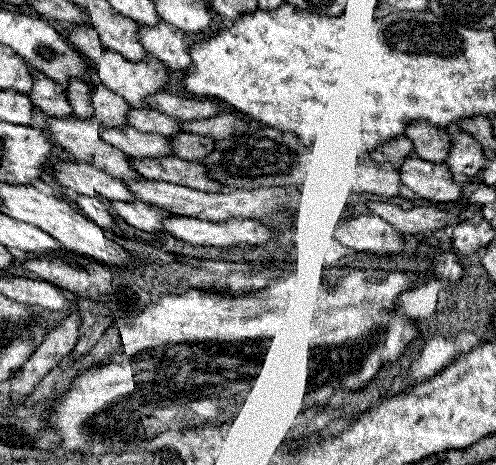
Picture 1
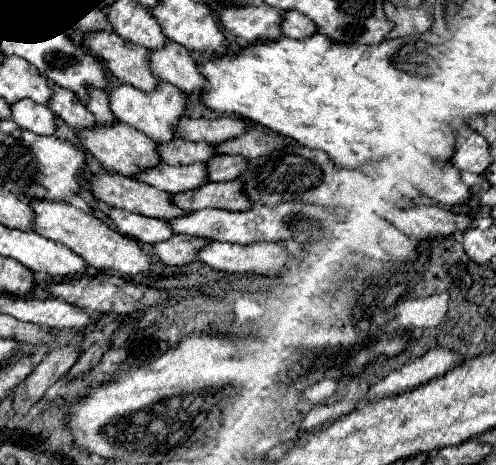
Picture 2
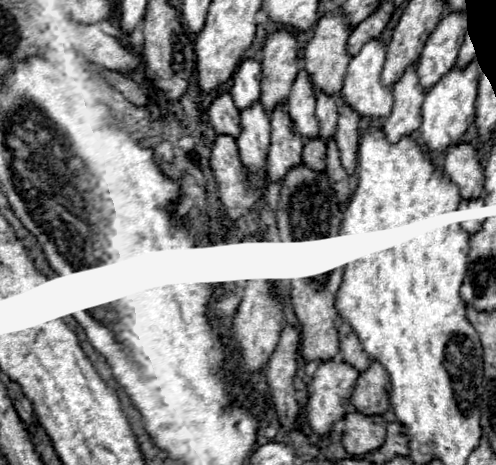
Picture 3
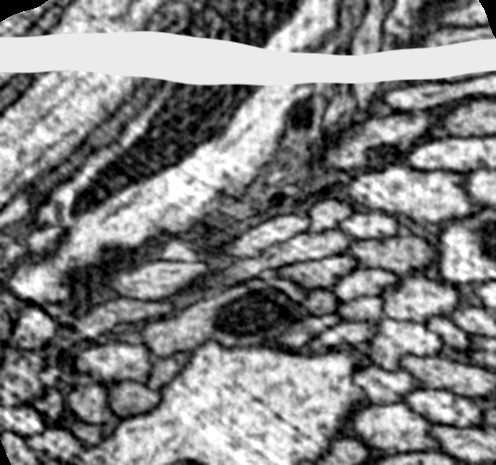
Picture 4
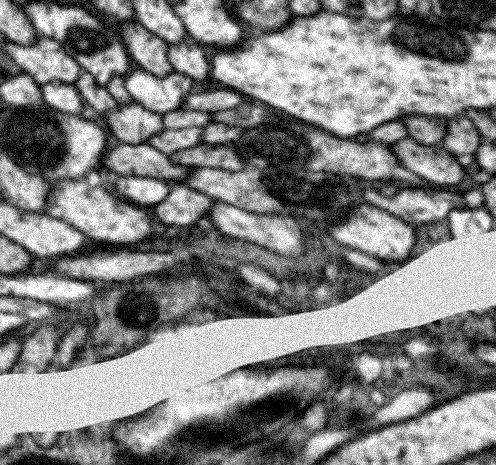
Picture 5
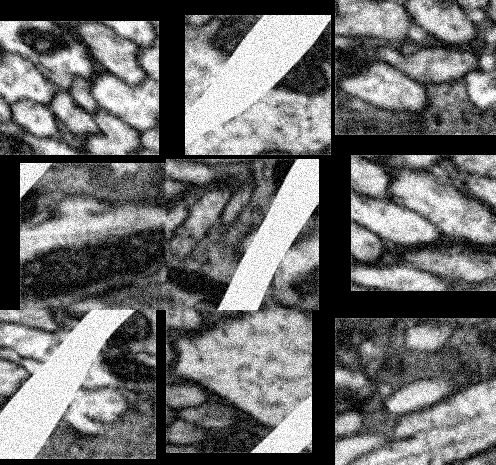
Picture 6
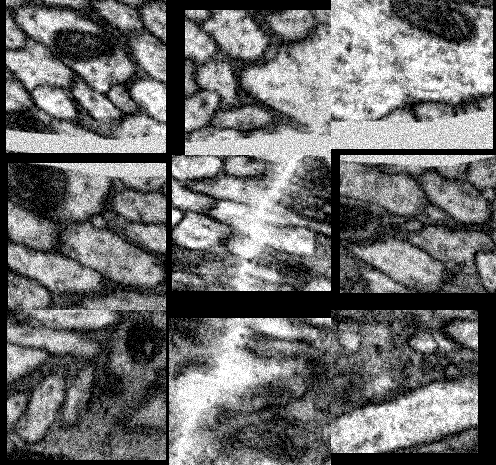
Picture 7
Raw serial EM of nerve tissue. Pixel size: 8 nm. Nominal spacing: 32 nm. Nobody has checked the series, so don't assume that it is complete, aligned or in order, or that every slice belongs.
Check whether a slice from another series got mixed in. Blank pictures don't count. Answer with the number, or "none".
none

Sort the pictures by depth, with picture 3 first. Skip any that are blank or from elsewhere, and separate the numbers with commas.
3, 4, 1, 2, 6, 5, 7

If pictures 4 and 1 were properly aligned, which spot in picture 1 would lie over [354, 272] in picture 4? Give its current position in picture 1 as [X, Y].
[132, 152]

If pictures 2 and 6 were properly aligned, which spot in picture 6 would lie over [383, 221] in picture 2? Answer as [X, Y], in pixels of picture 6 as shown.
[390, 68]

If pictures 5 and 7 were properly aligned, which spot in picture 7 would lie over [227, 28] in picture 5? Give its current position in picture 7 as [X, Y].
[252, 38]

